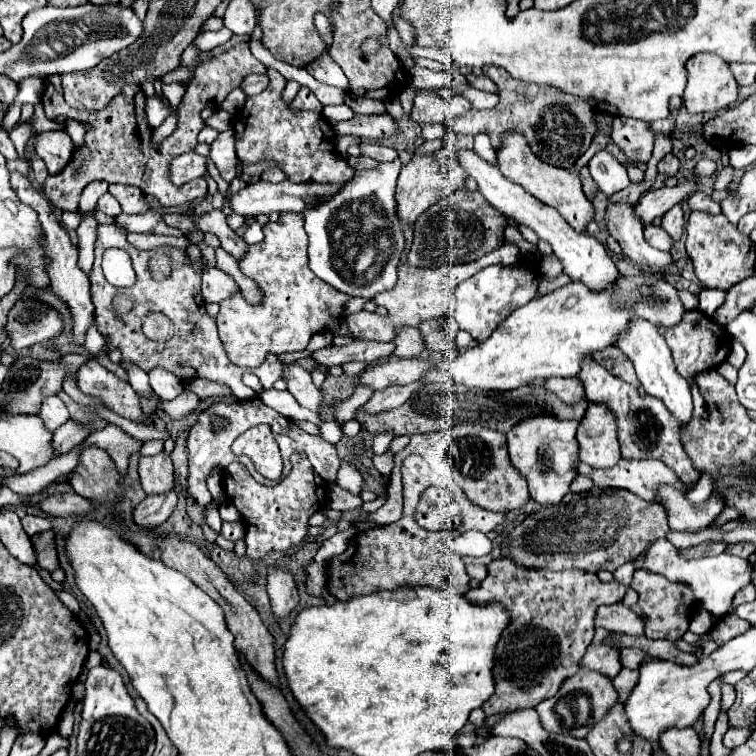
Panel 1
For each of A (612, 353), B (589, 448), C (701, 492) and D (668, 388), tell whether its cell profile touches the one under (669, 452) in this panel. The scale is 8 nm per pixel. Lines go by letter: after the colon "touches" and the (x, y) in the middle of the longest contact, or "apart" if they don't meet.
A: touches (611, 371)
B: touches (616, 423)
C: touches (696, 482)
D: touches (666, 407)

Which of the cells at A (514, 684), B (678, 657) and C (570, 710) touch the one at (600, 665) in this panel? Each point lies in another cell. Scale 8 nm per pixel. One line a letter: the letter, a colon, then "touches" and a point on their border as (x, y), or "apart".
A: touches (584, 654)
B: touches (617, 643)
C: touches (597, 671)

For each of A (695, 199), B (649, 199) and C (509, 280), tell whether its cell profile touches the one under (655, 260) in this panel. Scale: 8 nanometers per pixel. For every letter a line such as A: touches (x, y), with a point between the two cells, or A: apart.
A: apart
B: touches (636, 216)
C: apart

